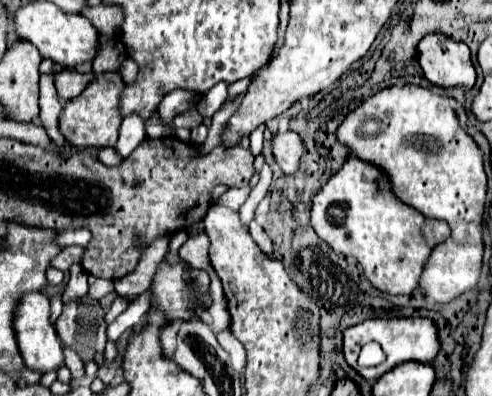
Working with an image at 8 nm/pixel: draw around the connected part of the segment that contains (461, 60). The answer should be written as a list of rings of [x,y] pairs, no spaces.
[[[441,32],[425,36],[417,46],[417,62],[423,76],[437,86],[463,86],[473,88],[475,68],[469,56],[469,48],[463,42],[455,42]]]

